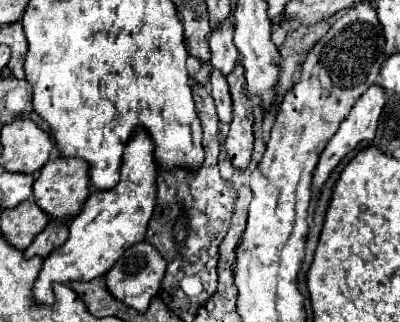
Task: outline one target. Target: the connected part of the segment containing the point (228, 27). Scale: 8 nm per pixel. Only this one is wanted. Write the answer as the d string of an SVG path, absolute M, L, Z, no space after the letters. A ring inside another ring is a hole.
M224 20L218 26L212 28L210 32L210 64L214 68L218 68L224 76L228 76L228 72L232 72L232 68L236 66L238 60L238 50L232 42L234 36L234 24L232 20Z

